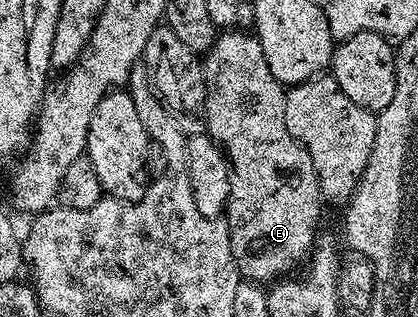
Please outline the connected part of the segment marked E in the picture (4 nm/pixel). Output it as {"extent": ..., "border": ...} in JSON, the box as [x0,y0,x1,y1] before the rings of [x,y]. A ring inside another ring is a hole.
{"extent":[202,30,324,286],"border":[[[222,30],[215,35],[214,44],[204,53],[202,77],[206,80],[204,113],[206,112],[207,129],[205,128],[205,131],[208,133],[210,139],[226,153],[226,162],[230,166],[230,197],[226,203],[224,219],[226,229],[230,232],[230,245],[232,246],[234,261],[238,267],[239,277],[243,281],[253,282],[259,286],[266,286],[271,282],[281,281],[283,278],[289,277],[297,269],[294,267],[298,263],[301,265],[315,247],[316,239],[314,240],[314,235],[318,232],[318,219],[321,218],[322,207],[324,207],[322,192],[318,188],[318,175],[312,166],[312,158],[305,146],[295,136],[288,134],[288,126],[284,118],[287,89],[272,74],[272,70],[268,66],[268,58],[264,58],[264,50],[260,46],[257,35],[251,34],[246,30]]]}

